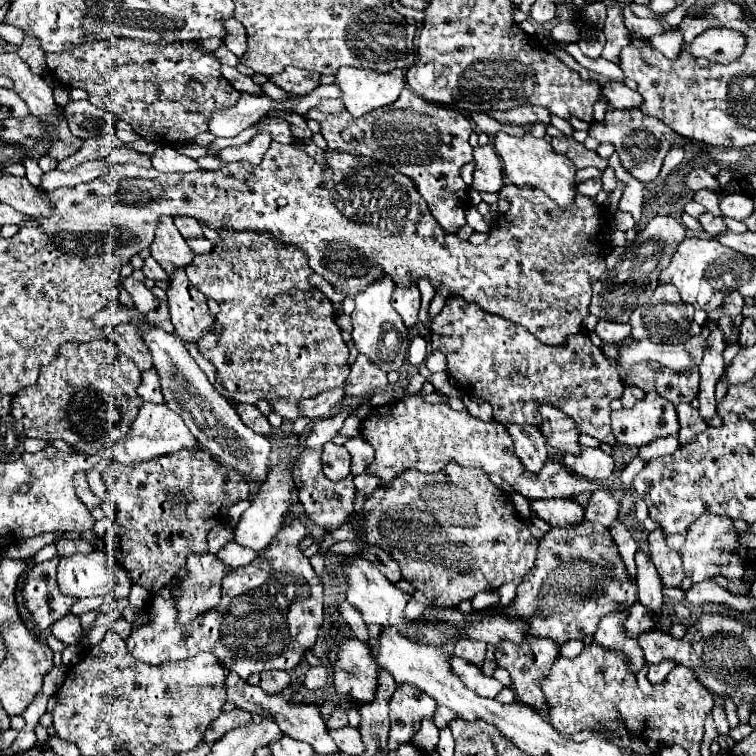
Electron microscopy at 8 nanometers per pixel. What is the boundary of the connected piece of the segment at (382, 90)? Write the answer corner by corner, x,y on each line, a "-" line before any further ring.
342,67
336,73
334,85
342,91
342,103
352,117
392,105
404,89
404,71
394,69
392,73
378,73
372,69

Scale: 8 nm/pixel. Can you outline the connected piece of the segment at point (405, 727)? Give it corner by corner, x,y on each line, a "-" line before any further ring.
398,685
390,699
390,737
388,749
396,749
402,743
410,743
410,739
418,733
424,717
432,717
436,711
436,701
414,689
414,685

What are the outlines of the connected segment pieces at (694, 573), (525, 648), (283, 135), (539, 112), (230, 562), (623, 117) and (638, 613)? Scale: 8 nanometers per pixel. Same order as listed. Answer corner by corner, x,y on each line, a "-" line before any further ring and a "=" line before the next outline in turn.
712,513
698,517
686,533
686,543
680,549
680,555
682,555
682,561
684,561
684,571
686,571
686,575
690,575
692,581
706,581
706,579
720,573
720,575
728,577
732,593
748,593
750,585
742,583
744,567
748,563
746,547
742,547
738,543
736,529
732,527
730,517
712,515
=
526,637
526,641
522,645
516,645
512,641
500,641
496,645
496,663
498,667
504,667
508,669
508,673
512,675
512,681
514,681
514,691
518,695
518,699
534,709
542,709
546,711
546,703
544,703
544,695
538,687
538,681
542,677
548,675
550,671
550,665
556,661
558,657
558,645
552,641
552,639
544,639
544,637
=
264,117
258,123
258,131
266,131
274,137
274,141
278,143
296,143
294,135
292,135
292,125
286,119
278,119
278,117
=
518,105
508,111
488,111
490,117
494,117
498,123
510,123
510,125
526,125
526,123
550,123
550,113
544,107
538,105
=
229,542
219,550
217,555
220,561
224,561
230,567
229,574
232,572
231,570
251,563
258,556
258,553
235,542
=
612,109
606,111
604,123
594,123
590,127
590,137
598,139
600,143
612,143
620,153
620,163
626,171
632,173
638,181
652,181
658,175
658,165
662,165
662,157
674,147
688,147
690,143
674,133
666,123
658,121
656,117
644,115
640,109
=
636,601
630,609
630,617
626,619
626,633
630,633
630,637
638,639
638,633
652,631
654,627
656,625
654,625
654,619
652,619
652,613

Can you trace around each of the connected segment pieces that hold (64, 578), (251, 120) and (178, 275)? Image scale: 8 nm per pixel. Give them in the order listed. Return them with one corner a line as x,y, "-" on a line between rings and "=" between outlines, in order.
92,551
88,555
60,557
58,587
70,597
96,597
110,595
116,587
112,575
112,563
104,551
=
240,93
240,99
234,107
224,109
222,115
210,117
210,133
214,133
216,137
236,137
246,127
260,121
272,109
272,103
272,97
268,97
266,93
=
174,269
168,277
168,311
176,333
186,341
198,341
214,325
214,317
208,313
206,297
196,291
184,269

